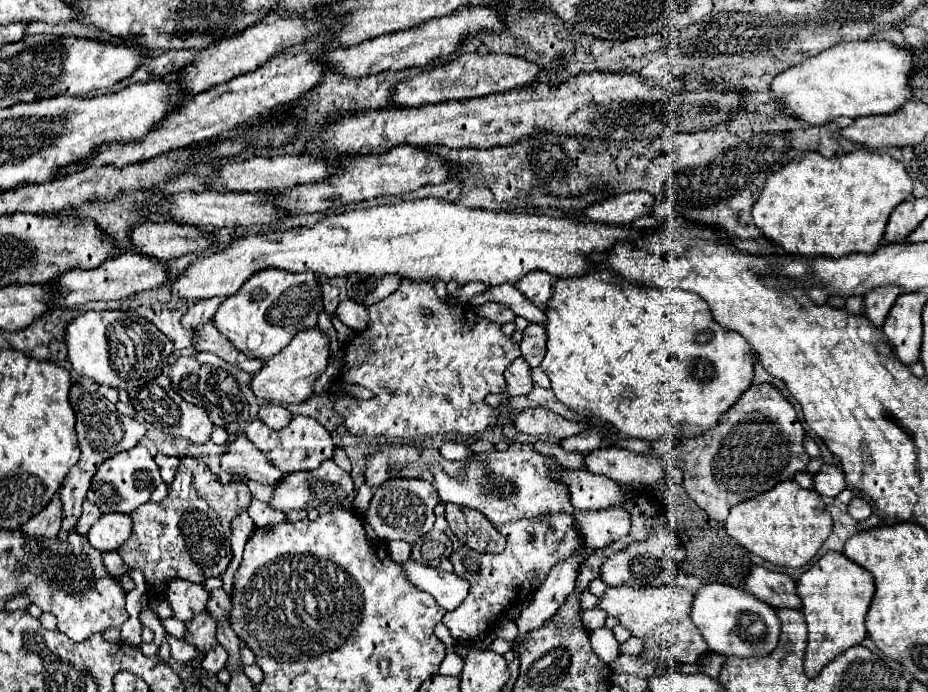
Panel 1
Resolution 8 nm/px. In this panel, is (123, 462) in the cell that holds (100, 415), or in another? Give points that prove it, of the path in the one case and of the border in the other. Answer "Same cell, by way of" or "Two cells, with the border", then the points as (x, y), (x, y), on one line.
Two cells, with the border (97, 472), (102, 463), (106, 462), (106, 459), (110, 459), (110, 457), (114, 457), (114, 455), (122, 451), (129, 451), (132, 447), (141, 444)

